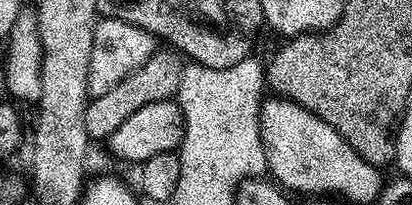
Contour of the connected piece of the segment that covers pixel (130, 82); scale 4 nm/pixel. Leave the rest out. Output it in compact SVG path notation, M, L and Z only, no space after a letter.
M153 52L151 59L147 59L147 63L143 63L143 67L131 71L131 75L127 75L127 79L123 79L123 83L115 83L115 87L111 87L111 91L107 91L107 95L94 97L86 104L83 123L87 127L87 135L90 139L94 142L104 142L113 134L115 127L121 126L129 116L135 115L135 111L139 111L139 107L147 107L147 103L172 101L176 98L183 61L176 52L165 52L169 53Z

